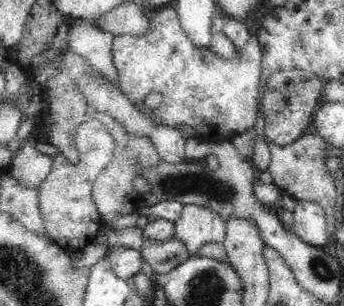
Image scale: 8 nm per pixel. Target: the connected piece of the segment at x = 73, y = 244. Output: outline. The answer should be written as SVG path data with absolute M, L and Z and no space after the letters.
M85 121L77 127L75 143L81 153L81 163L71 165L61 153L53 153L51 173L41 183L39 189L39 211L45 221L49 237L67 251L83 251L87 245L93 245L99 231L105 227L99 219L99 211L93 205L93 185L99 173L109 165L115 151L115 139L105 129L103 123Z

